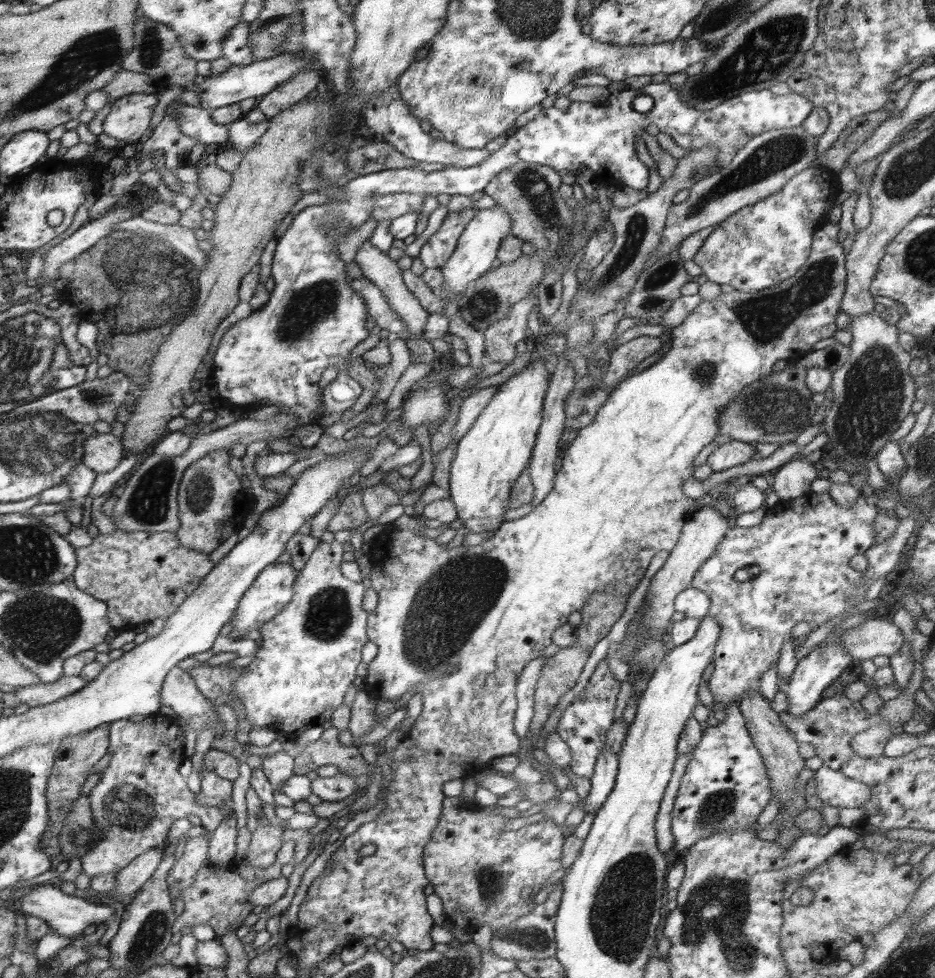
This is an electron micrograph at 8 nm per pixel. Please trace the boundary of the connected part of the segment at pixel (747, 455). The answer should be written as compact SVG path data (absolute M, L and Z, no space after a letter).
M730 441L719 445L707 458L707 464L713 472L724 472L734 466L744 464L751 460L753 454L758 451L752 448L750 443Z

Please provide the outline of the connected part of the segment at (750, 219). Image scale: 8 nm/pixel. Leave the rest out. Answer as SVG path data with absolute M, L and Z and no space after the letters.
M820 165L807 168L791 178L782 187L782 190L742 208L720 222L706 237L693 260L702 268L704 276L710 282L719 285L728 284L744 292L756 292L770 288L794 276L807 262L811 254L814 231L829 223L828 210L835 205L840 194L839 177L830 172L830 169Z

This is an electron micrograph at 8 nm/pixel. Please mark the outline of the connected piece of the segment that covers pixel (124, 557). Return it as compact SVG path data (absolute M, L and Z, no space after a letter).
M116 529L109 534L98 534L92 544L78 548L78 569L74 572L74 582L78 589L93 594L109 606L109 620L113 629L127 631L140 625L149 624L157 618L174 615L178 608L193 595L202 580L216 567L208 554L186 548L178 541L177 533L148 532L147 530L125 531Z

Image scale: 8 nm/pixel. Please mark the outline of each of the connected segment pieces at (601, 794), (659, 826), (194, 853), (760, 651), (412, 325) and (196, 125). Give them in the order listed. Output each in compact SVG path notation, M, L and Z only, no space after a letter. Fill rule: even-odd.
M607 744L603 746L602 752L598 755L594 772L589 778L591 782L591 790L585 798L583 808L585 812L598 812L600 807L606 802L608 796L612 792L615 785L615 776L619 765L619 755L611 748L607 748Z
M687 752L683 755L678 755L675 760L673 774L669 780L668 786L665 788L664 798L659 806L655 819L655 833L657 836L657 847L662 854L666 854L673 846L674 836L671 831L671 812L674 806L674 801L686 772L687 764L692 758L692 753Z
M196 835L188 838L182 856L175 861L167 874L167 885L180 891L190 886L198 869L207 860L208 847L207 836Z
M809 492L804 496L804 498L792 500L779 499L776 504L770 504L770 507L766 506L765 515L759 525L744 528L732 524L723 536L722 542L718 544L716 552L714 552L709 560L706 560L706 563L700 566L699 570L696 572L696 576L694 576L694 580L692 580L693 588L704 592L710 597L711 604L710 609L708 610L708 616L714 618L714 620L718 622L718 625L721 626L721 631L713 656L714 672L709 681L710 691L716 701L734 701L740 697L744 697L748 692L758 691L762 675L764 675L764 672L768 672L768 669L775 664L775 662L778 662L778 658L780 658L780 650L782 650L782 644L787 640L792 639L790 632L794 630L794 626L798 623L806 622L810 626L818 625L818 627L820 627L830 621L830 619L836 618L845 612L850 611L852 607L857 607L872 596L872 592L860 592L860 590L856 588L858 587L858 583L860 583L860 579L862 579L862 573L857 569L850 567L849 563L852 557L861 553L865 554L866 550L869 550L873 546L873 522L875 521L877 514L877 507L875 506L874 500L868 500L862 494L855 502L855 506L851 506L851 508L842 508L841 506L838 506L838 503L832 500L829 493L818 494ZM744 569L751 572L751 577L748 578L748 580L744 580L744 582L738 582L735 578L735 574L738 570Z
M369 240L365 241L362 246L359 247L354 256L354 262L362 269L363 277L368 278L372 284L376 284L383 292L390 306L407 324L407 331L410 331L413 337L424 338L423 328L430 312L420 304L420 301L417 300L414 293L406 288L402 280L401 270L398 268L398 263L388 257L386 252L376 248Z
M170 102L166 114L172 114L180 126L184 136L194 138L200 144L226 144L228 141L228 125L218 126L212 120L208 108L194 108L186 104L174 105Z

